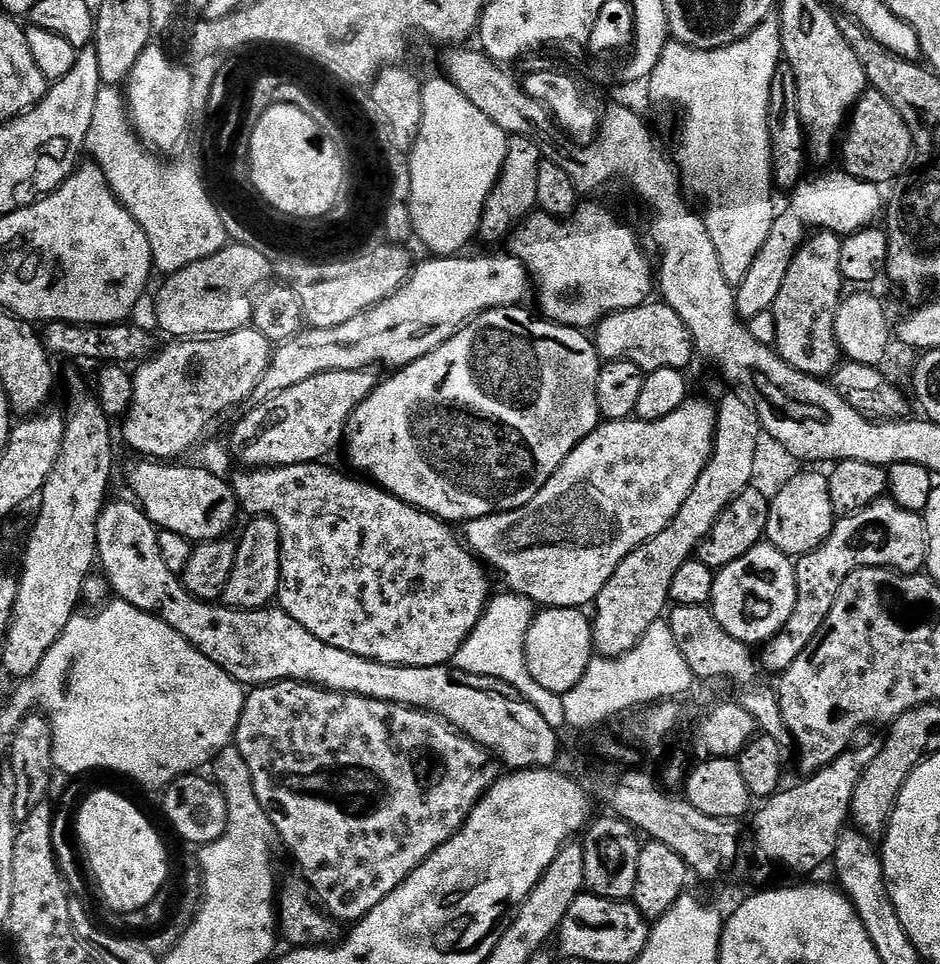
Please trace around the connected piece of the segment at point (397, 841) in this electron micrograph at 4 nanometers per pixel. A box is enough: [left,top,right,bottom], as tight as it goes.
[234,680,498,914]

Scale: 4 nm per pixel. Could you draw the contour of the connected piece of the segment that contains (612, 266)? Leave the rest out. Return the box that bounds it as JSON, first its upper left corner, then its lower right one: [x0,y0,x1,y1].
[507,203,654,330]

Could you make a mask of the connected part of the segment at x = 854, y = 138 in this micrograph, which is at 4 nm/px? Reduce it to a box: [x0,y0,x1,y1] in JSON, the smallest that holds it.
[838,91,913,186]

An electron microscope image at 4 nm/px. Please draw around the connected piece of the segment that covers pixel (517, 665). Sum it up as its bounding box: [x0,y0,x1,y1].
[454,591,566,730]

